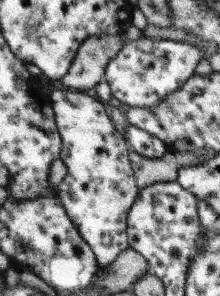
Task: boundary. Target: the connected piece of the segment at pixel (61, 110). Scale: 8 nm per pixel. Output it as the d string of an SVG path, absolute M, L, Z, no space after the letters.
M52 91L49 96L62 139L60 158L67 167L56 195L77 231L92 249L101 270L113 263L121 251L130 247L128 211L140 189L129 160L129 145L105 112L103 101L89 94L70 91Z

